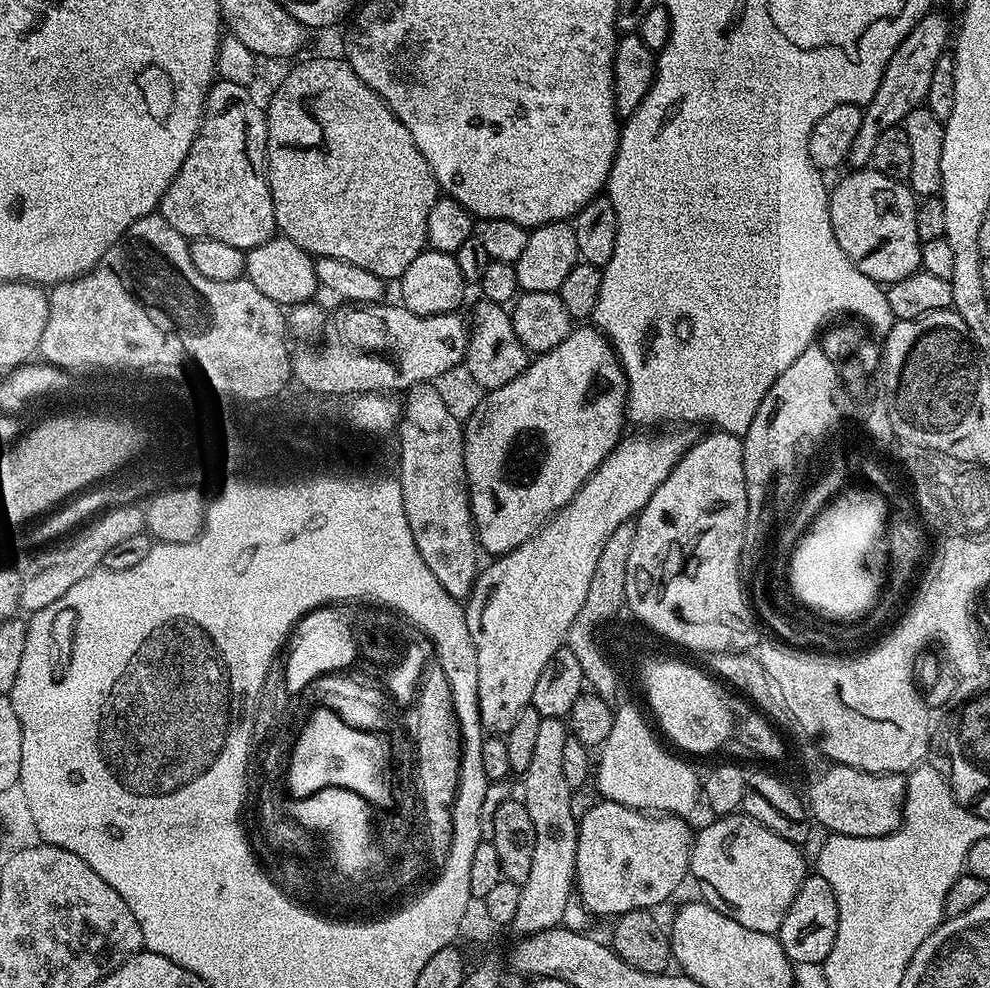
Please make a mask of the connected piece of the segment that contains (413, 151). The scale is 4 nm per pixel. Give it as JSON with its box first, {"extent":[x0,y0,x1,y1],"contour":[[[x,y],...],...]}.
{"extent":[266,56,438,282],"contour":[[[316,56],[297,68],[292,68],[284,76],[284,81],[272,92],[272,101],[266,104],[268,118],[268,151],[266,153],[266,175],[270,194],[274,202],[274,218],[279,235],[290,242],[302,246],[309,256],[329,256],[342,258],[354,266],[362,266],[370,270],[370,274],[378,274],[385,282],[399,281],[400,276],[418,258],[420,252],[425,251],[428,239],[426,238],[426,217],[430,214],[430,206],[438,199],[438,185],[426,158],[422,158],[422,150],[414,146],[414,138],[410,138],[410,130],[402,126],[399,118],[392,113],[390,106],[374,89],[366,86],[362,78],[358,78],[355,70],[348,65],[347,59],[335,60],[332,56]]]}

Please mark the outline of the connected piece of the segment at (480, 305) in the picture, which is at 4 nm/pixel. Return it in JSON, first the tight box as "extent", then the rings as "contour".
{"extent":[463,299,530,390],"contour":[[[477,299],[476,309],[470,315],[470,331],[468,349],[464,355],[463,365],[468,368],[470,377],[484,390],[498,386],[506,386],[506,382],[514,382],[518,374],[522,374],[530,363],[530,353],[518,342],[518,334],[514,334],[514,326],[509,309],[503,304],[495,304],[489,300]]]}

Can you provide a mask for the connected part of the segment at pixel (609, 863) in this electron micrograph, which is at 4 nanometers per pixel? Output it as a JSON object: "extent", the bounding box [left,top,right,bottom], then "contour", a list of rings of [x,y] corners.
{"extent":[574,799,694,918],"contour":[[[601,799],[599,803],[590,805],[582,812],[576,825],[578,846],[574,892],[579,903],[583,904],[593,917],[615,918],[627,912],[656,910],[659,904],[666,903],[679,890],[684,879],[689,879],[694,839],[693,829],[688,829],[689,821],[679,816],[649,814],[613,800]]]}

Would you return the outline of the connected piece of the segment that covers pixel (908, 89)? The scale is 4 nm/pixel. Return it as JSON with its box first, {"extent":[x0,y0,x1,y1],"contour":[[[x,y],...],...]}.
{"extent":[846,10,950,170],"contour":[[[939,10],[927,12],[910,30],[910,34],[906,34],[906,38],[902,38],[898,50],[894,50],[894,54],[882,74],[882,82],[878,82],[878,90],[874,90],[874,98],[870,98],[870,102],[863,105],[862,126],[854,138],[854,144],[850,146],[850,154],[846,161],[849,169],[859,170],[869,167],[874,154],[874,146],[878,143],[878,138],[881,134],[886,130],[903,125],[906,114],[910,114],[910,110],[921,107],[927,101],[928,91],[930,90],[930,78],[934,74],[934,66],[938,66],[938,58],[945,55],[947,48],[944,47],[947,44],[949,47],[950,32],[948,36],[948,20]]]}

